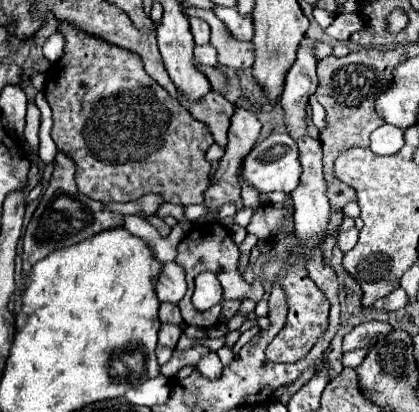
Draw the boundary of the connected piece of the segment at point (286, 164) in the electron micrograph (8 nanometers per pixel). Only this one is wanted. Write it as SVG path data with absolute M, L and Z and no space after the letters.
M270 134L266 140L256 144L252 152L244 160L242 176L260 192L292 192L296 184L300 184L302 176L302 164L300 164L300 150L296 148L296 142L288 134Z

